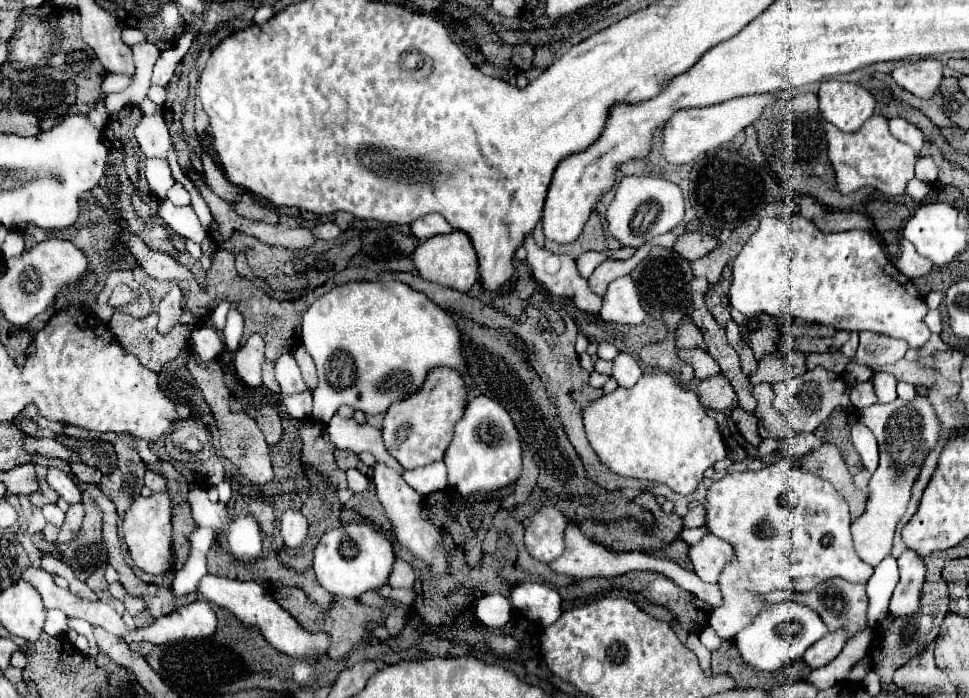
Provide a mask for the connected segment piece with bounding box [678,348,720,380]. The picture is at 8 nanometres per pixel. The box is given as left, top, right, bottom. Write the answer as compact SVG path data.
M700 348L678 350L678 356L680 356L680 360L684 360L686 364L690 364L694 368L694 376L698 380L720 374L720 368L716 366L716 362L712 362L712 358L710 358L710 354L706 354L706 350L700 350Z

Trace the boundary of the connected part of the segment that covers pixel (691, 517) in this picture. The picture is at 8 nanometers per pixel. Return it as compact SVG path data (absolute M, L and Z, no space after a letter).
M690 502L688 514L684 516L684 528L702 528L704 522L704 506L700 502Z

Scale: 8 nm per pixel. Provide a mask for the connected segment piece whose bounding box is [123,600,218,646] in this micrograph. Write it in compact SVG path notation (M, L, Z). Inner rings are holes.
M196 600L188 606L182 606L176 610L176 614L168 614L168 618L158 618L154 624L148 628L142 628L123 637L123 640L131 644L133 642L150 642L150 644L168 644L168 642L178 642L178 640L196 640L196 638L208 638L216 632L218 618L216 612L210 608L206 600Z

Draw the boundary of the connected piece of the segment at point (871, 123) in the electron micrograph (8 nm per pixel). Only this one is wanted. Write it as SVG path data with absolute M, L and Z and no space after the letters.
M798 94L796 98L790 100L790 108L792 112L808 112L820 118L820 124L826 130L828 156L836 172L838 190L842 194L855 192L862 186L872 186L880 192L886 192L888 196L902 196L906 192L906 184L914 178L914 164L918 156L914 148L902 144L900 140L892 138L892 134L888 134L888 120L884 116L874 114L870 120L864 122L864 126L858 132L844 134L836 130L836 126L822 120L818 112L818 98L814 94Z

